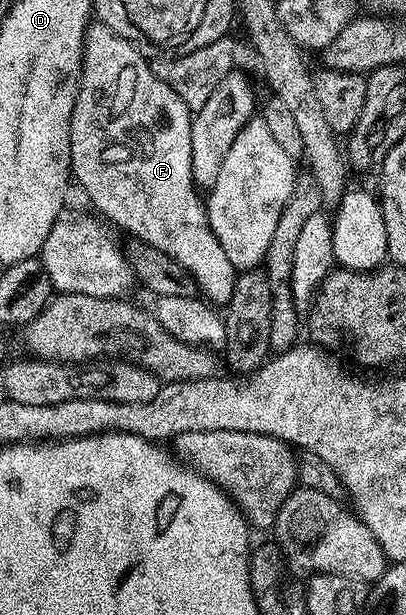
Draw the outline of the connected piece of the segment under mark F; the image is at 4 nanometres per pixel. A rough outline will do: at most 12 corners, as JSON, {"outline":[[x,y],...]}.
{"outline":[[89,24],[75,184],[224,307],[238,271],[192,179],[192,118]]}

